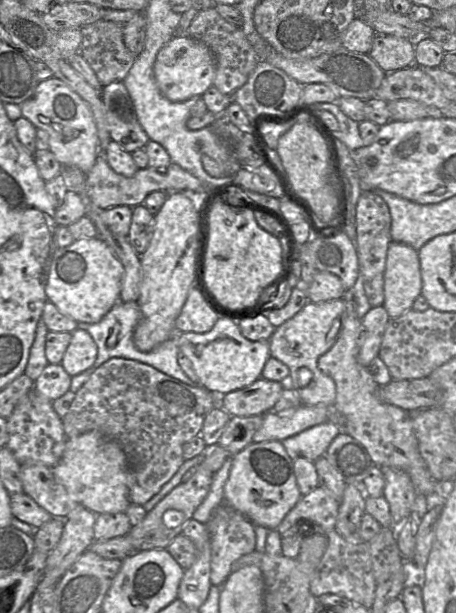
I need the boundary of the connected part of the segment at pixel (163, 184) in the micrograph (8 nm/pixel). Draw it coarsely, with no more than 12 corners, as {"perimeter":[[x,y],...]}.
{"perimeter":[[100,149],[86,197],[101,209],[134,208],[154,191],[195,203],[212,186],[175,163],[132,177],[112,170]]}

